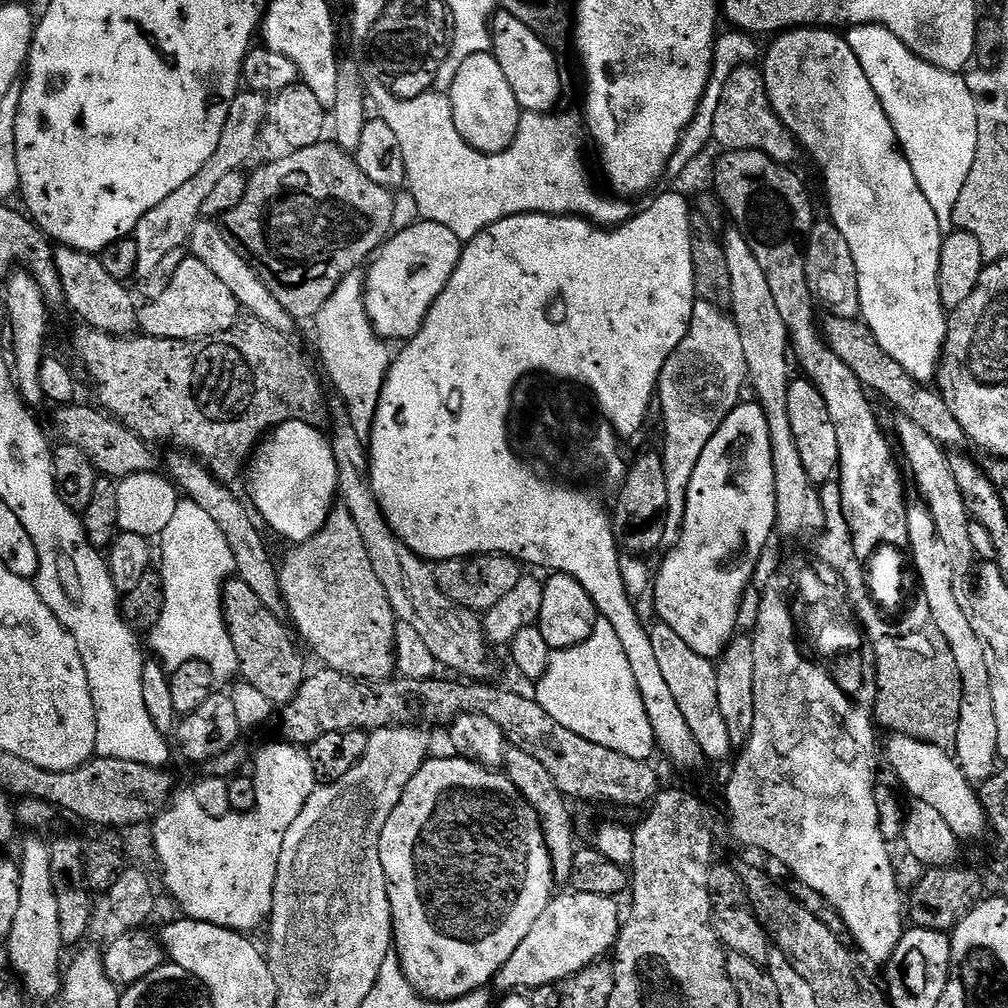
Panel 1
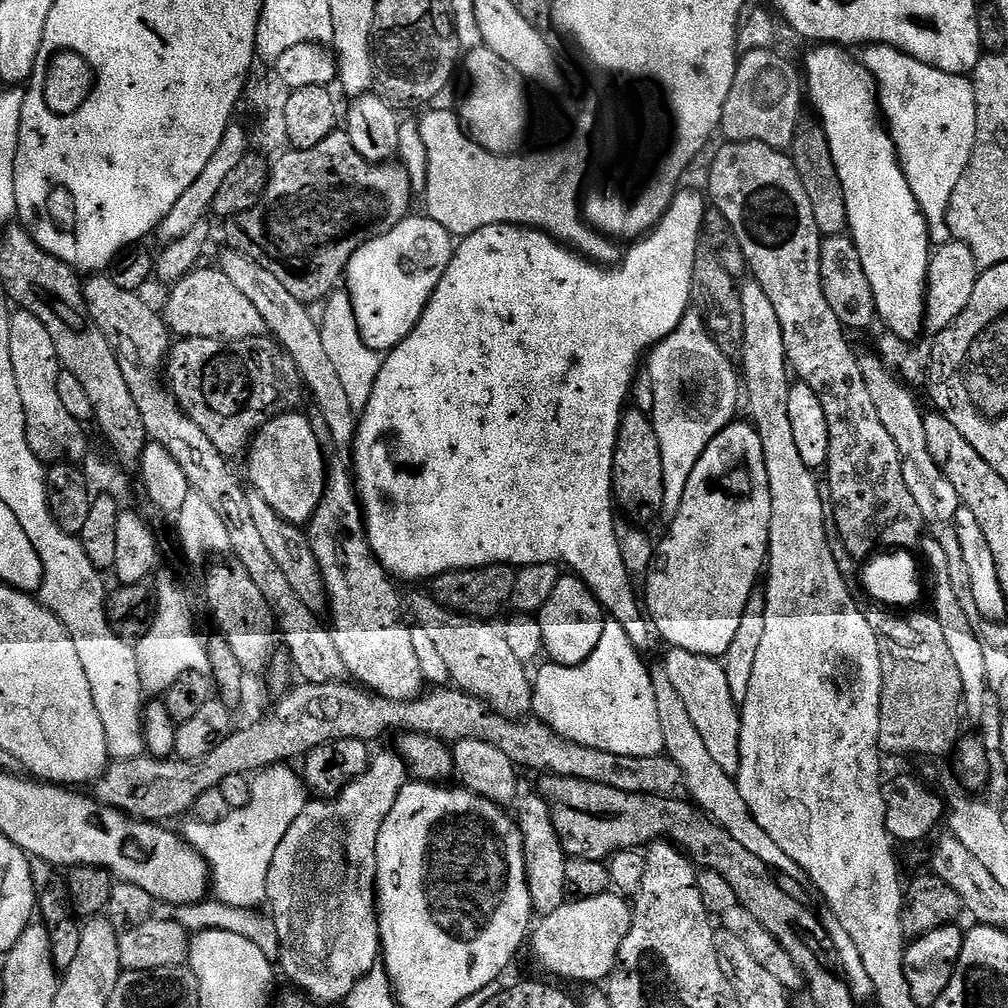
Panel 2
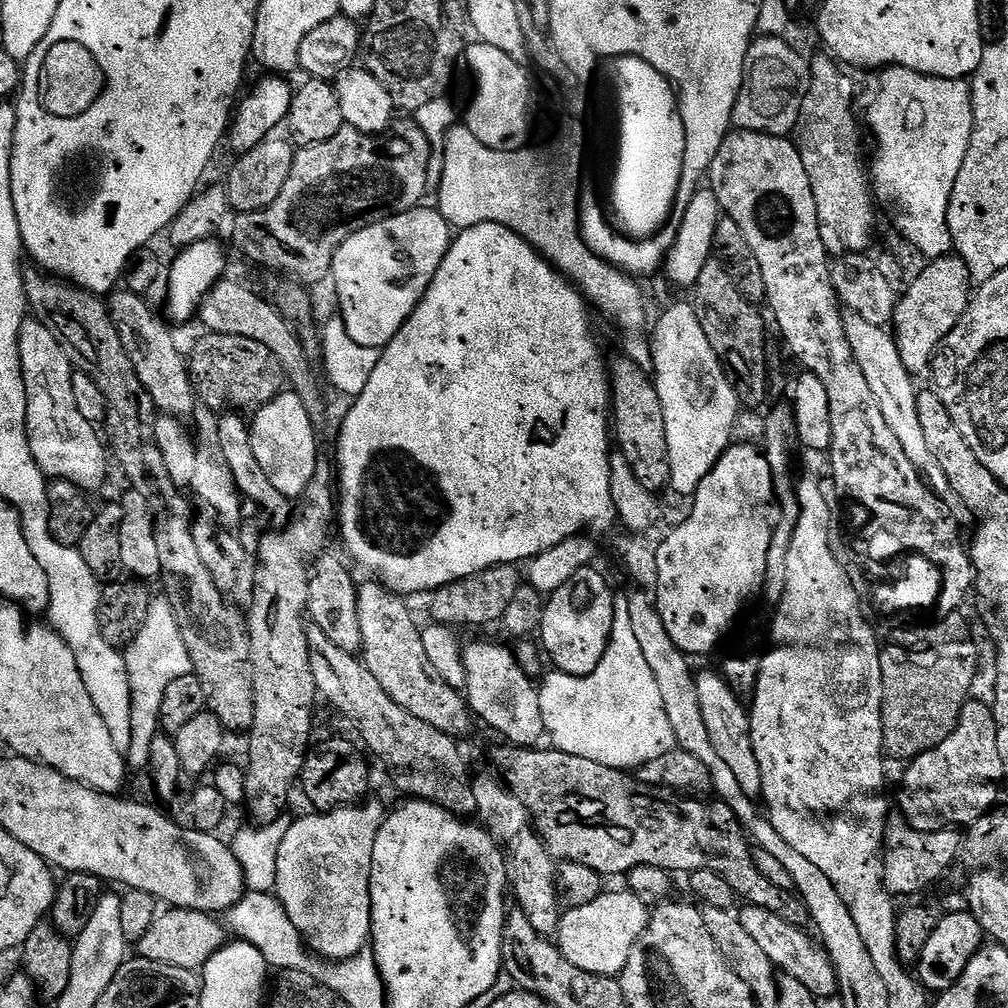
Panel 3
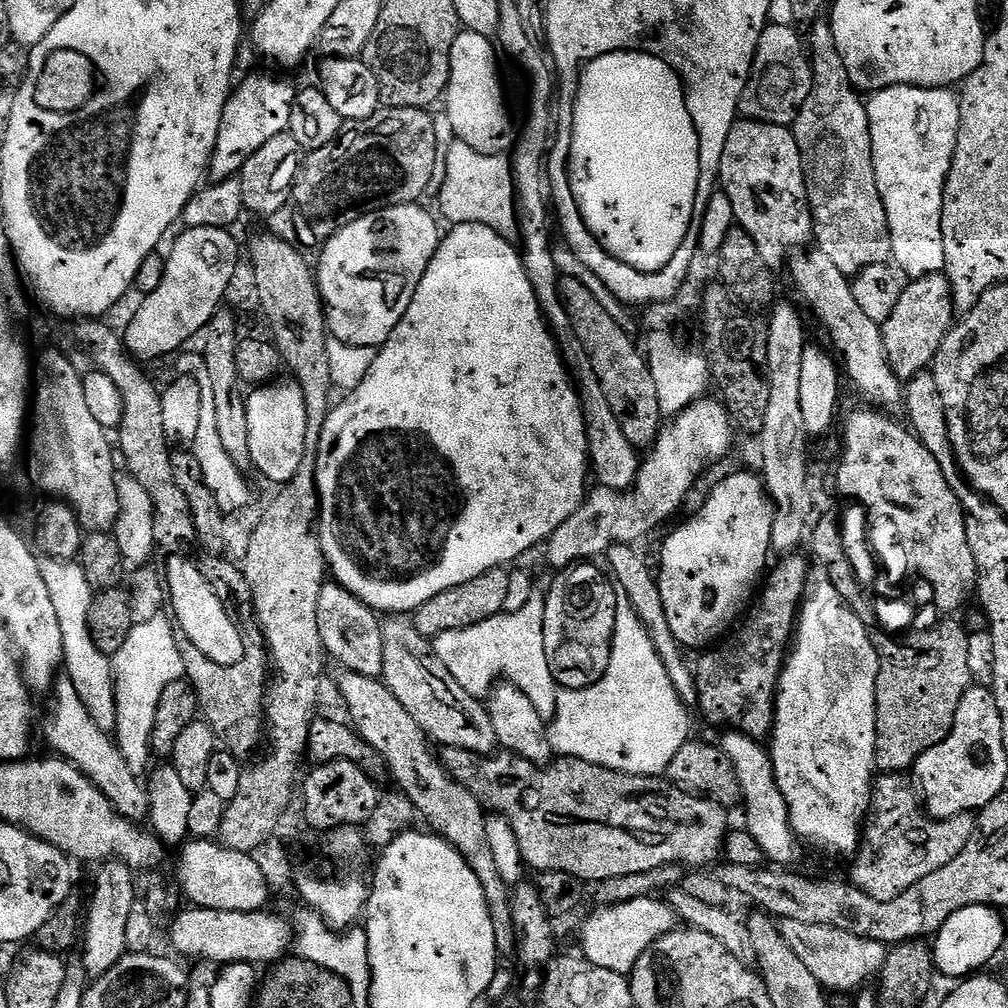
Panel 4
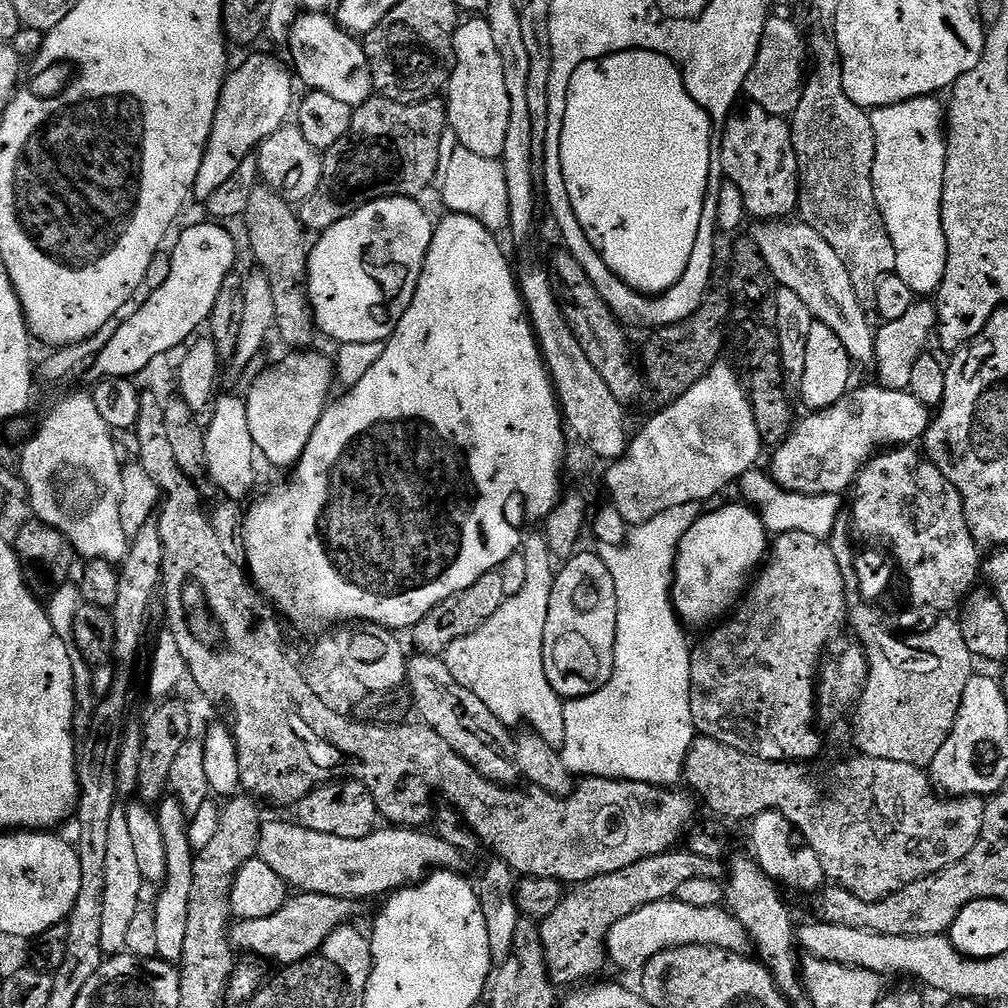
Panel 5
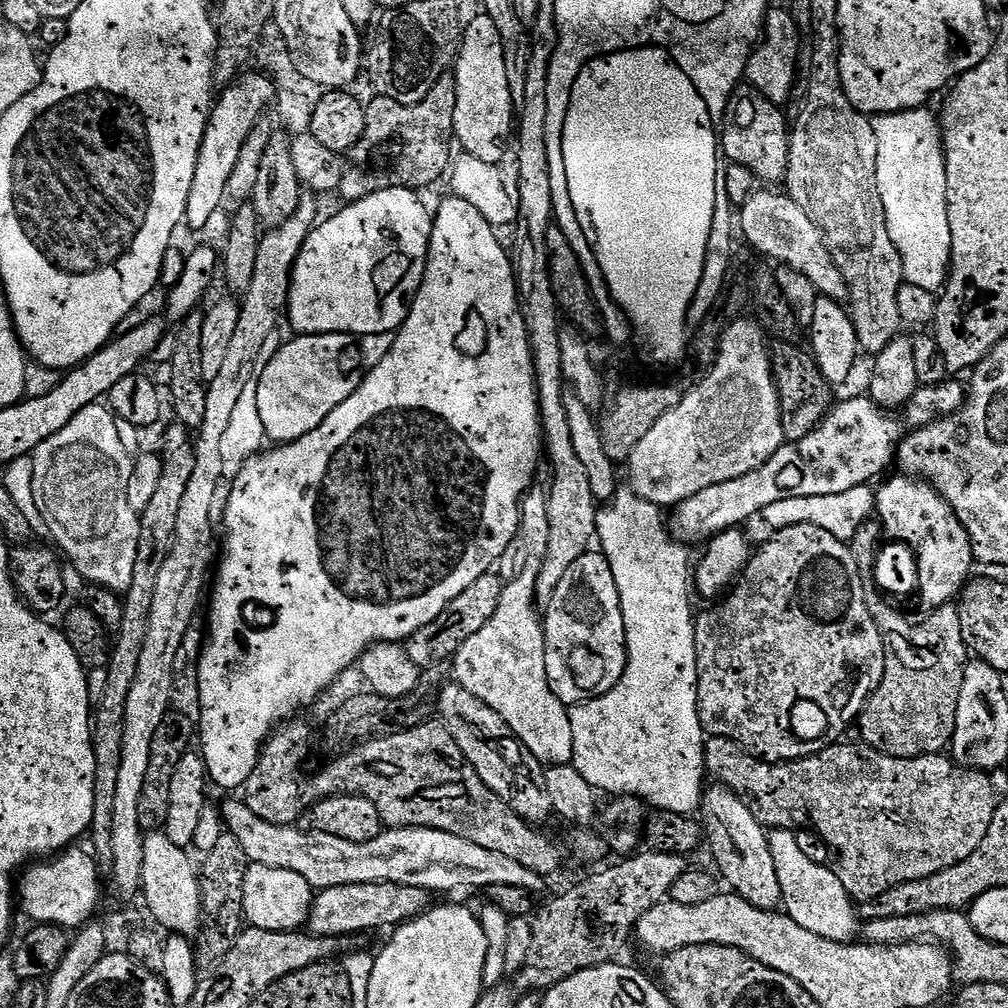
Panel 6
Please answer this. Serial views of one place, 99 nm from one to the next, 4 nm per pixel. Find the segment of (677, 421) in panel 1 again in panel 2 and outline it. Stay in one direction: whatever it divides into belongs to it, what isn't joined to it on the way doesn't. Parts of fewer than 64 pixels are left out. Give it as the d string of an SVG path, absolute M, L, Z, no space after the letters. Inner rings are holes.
M689 310L678 322L673 332L651 349L646 360L648 376L652 379L652 410L650 417L653 428L661 443L663 475L665 478L664 510L665 521L671 522L682 506L682 494L686 494L686 482L690 482L690 474L694 474L694 466L698 466L698 458L710 446L712 439L737 419L736 403L742 400L742 380L738 368L731 364L729 353L723 352L708 333L704 316L699 310Z

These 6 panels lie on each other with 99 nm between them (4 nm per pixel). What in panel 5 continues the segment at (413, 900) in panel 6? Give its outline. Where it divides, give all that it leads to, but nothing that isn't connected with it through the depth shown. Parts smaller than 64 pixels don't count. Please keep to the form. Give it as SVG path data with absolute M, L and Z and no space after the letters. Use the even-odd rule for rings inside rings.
M301 891L293 895L282 910L275 912L270 918L254 918L233 923L230 928L233 949L241 953L253 952L256 955L253 957L264 962L277 960L277 965L280 966L297 964L307 956L317 955L323 949L326 938L330 938L334 930L345 927L351 921L348 919L355 914L356 906L358 904L355 899Z

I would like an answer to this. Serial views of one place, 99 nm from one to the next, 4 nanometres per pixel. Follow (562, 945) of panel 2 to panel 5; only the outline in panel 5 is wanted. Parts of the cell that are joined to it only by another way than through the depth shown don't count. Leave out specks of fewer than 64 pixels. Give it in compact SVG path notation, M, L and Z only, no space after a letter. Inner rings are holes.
M675 898L659 900L634 910L634 914L622 918L612 927L608 935L608 959L613 965L632 972L635 968L636 971L643 970L655 956L666 950L695 944L744 954L749 951L750 937L744 924L727 907L686 906L686 902Z

